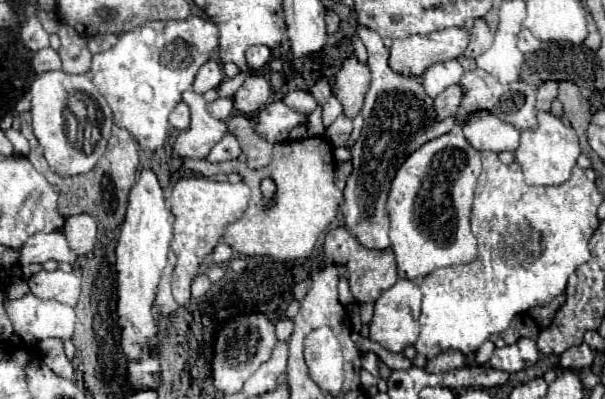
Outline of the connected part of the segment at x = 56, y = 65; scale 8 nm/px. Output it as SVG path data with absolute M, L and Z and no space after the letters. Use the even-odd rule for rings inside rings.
M47 47L41 49L33 55L31 59L31 67L35 69L35 73L45 73L45 71L53 71L53 69L61 69L61 57L55 49Z

